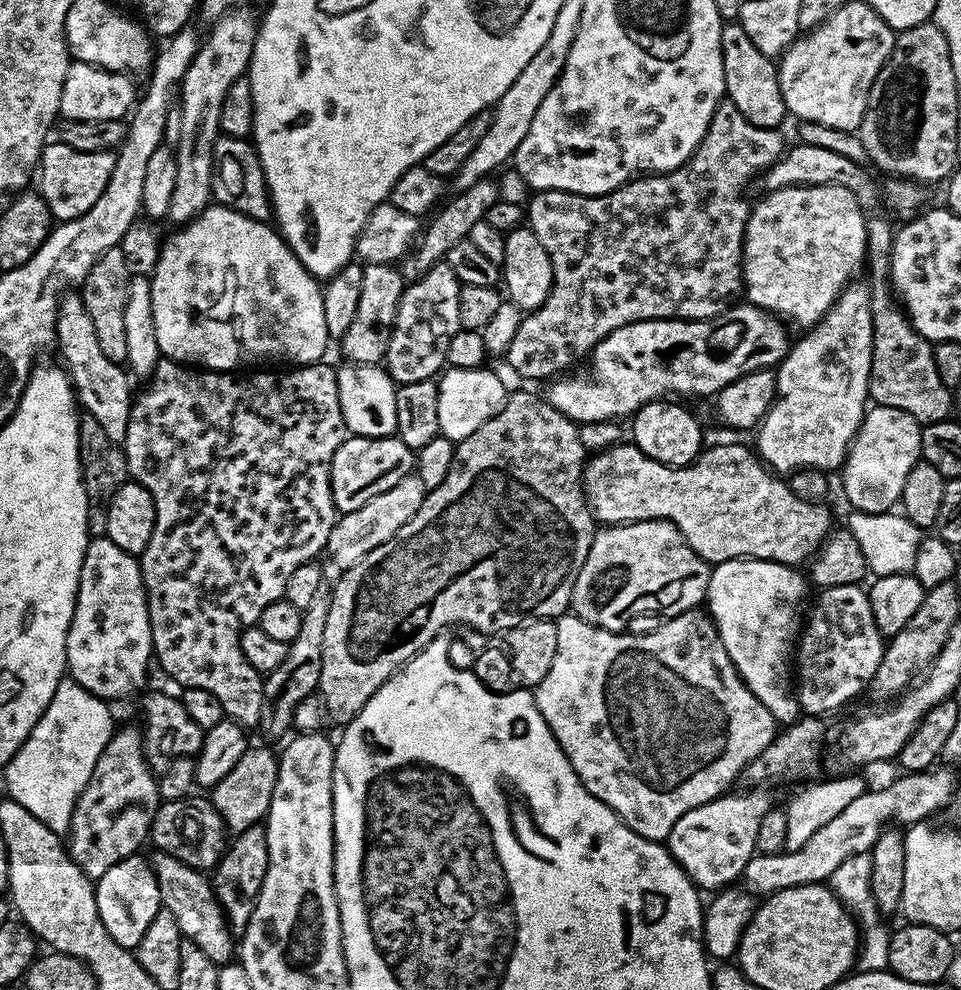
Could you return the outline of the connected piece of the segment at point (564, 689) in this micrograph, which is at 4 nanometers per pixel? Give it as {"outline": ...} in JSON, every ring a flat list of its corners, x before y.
{"outline":[[707,611,683,612,665,619,663,623,661,628,656,628,653,632,631,636,631,631,611,632,590,622,582,622,582,618,571,614,559,617,556,620,558,654,554,654,554,666,550,666,550,674,546,674,546,678,542,678,542,682,534,689,536,709,542,714,552,737,566,754,574,774,578,774,582,786,586,786,586,790,594,794,594,798,598,798,610,810,614,810,614,814,618,814,620,821,630,826,630,830,634,830,642,838,657,842,667,841,674,822,678,822,682,814,725,795,731,789,728,787,732,783,737,783,745,766,758,754,762,754,766,746,770,746,778,731,776,719,770,714,770,710,766,710,760,699,745,686,744,679,738,674,730,654,726,654,726,646,722,646,722,638,718,634,716,624]]}

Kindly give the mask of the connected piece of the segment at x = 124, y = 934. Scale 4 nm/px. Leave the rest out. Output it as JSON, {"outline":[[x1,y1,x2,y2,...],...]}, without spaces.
{"outline":[[137,854,122,858,122,862,114,862,114,866,110,866,110,870,106,870,106,874,102,874,94,884,98,914,102,914,102,926,110,930,110,938,114,938,114,942,133,950,138,942,142,942,146,926,154,922,154,914,158,914,162,906,154,870,151,863,142,857]]}

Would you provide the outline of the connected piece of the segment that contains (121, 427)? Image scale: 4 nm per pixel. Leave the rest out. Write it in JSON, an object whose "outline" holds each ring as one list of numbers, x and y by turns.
{"outline":[[65,295,60,301,55,347,60,348,61,354,64,355,63,363,81,407,87,415,98,419,99,426,109,435,111,441,122,444,129,426,129,412,134,399,134,392,130,390,129,373,121,365,110,362,106,354,102,354,102,346,98,346,98,334,94,330,94,321,86,310,83,295,72,295]]}

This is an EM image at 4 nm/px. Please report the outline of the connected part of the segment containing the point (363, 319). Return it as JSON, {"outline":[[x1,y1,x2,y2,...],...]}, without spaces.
{"outline":[[364,264,362,274,362,295,358,302,358,310,354,313,354,322,350,330,338,341,338,348,344,351,345,361,352,364,379,365,386,354,386,346,390,346,390,334,394,326,394,318,398,314,398,302,406,287,406,279,399,272,396,264]]}

